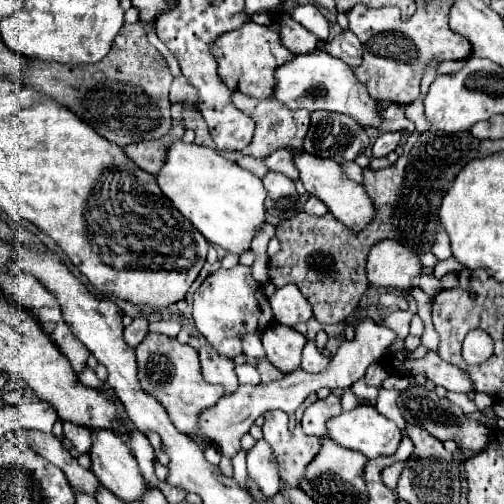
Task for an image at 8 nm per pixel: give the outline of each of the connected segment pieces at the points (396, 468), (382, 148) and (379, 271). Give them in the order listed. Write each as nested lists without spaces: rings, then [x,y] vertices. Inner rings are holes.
[[[409,459],[394,463],[382,471],[382,479],[388,488],[394,490],[396,488],[399,476]]]
[[[392,132],[392,134],[382,134],[378,136],[378,140],[372,146],[372,158],[382,158],[388,152],[392,152],[400,142],[400,132]]]
[[[382,240],[368,252],[366,274],[370,288],[406,290],[412,286],[414,276],[420,274],[420,268],[422,264],[418,256],[396,240]]]

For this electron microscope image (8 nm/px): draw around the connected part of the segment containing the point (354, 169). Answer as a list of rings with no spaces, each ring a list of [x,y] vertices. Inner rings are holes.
[[[342,162],[342,172],[350,178],[350,180],[356,180],[356,182],[362,182],[362,168],[356,166],[354,162]]]

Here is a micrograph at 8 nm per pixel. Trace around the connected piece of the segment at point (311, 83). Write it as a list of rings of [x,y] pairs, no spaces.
[[[314,50],[308,54],[294,56],[290,62],[276,68],[274,80],[276,84],[272,96],[290,110],[298,108],[306,108],[310,112],[328,110],[346,114],[362,126],[376,128],[380,124],[380,112],[376,110],[376,100],[366,92],[366,88],[362,88],[362,84],[358,84],[356,76],[352,74],[352,68],[324,50]]]

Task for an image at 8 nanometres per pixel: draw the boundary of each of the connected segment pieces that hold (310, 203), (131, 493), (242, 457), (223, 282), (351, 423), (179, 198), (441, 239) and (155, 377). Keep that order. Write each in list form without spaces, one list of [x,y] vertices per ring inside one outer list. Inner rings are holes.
[[[310,196],[310,198],[306,200],[306,204],[304,204],[304,212],[310,214],[310,216],[324,216],[324,214],[328,212],[328,208],[326,208],[326,204],[324,204],[322,200]]]
[[[92,430],[92,448],[90,448],[90,460],[92,460],[92,472],[100,480],[104,488],[114,492],[124,502],[134,502],[138,496],[142,496],[144,478],[138,470],[138,462],[132,454],[132,450],[124,444],[124,440],[114,430]]]
[[[238,452],[232,458],[232,466],[234,466],[234,480],[242,486],[242,490],[248,492],[248,486],[246,486],[246,454]]]
[[[234,266],[230,270],[220,268],[214,274],[210,274],[202,286],[194,292],[194,322],[200,330],[200,334],[210,340],[210,344],[214,344],[214,348],[218,350],[218,354],[234,358],[238,354],[242,354],[242,346],[240,346],[240,338],[246,332],[254,332],[260,334],[262,328],[266,328],[266,324],[270,324],[272,312],[270,312],[270,304],[260,288],[260,284],[256,280],[252,280],[252,274],[248,266]]]
[[[356,406],[352,410],[348,410],[348,412],[342,412],[342,414],[334,416],[334,418],[330,418],[326,422],[326,430],[328,430],[328,436],[336,444],[340,444],[340,446],[344,446],[348,450],[362,452],[366,458],[376,458],[376,456],[382,456],[382,454],[386,454],[386,456],[394,454],[396,448],[398,448],[398,442],[402,438],[402,434],[396,428],[396,424],[386,420],[372,406]]]
[[[182,138],[170,140],[164,166],[156,174],[156,182],[174,208],[186,216],[208,242],[218,244],[228,252],[246,252],[254,238],[256,226],[266,220],[266,190],[260,178],[236,162],[226,160],[208,146],[198,146],[194,142],[186,144]]]
[[[442,228],[438,230],[438,236],[434,240],[434,248],[432,248],[432,254],[438,258],[438,260],[446,260],[448,258],[448,252],[450,252],[450,242],[446,240],[446,232],[442,232]]]
[[[146,334],[146,338],[136,346],[134,352],[138,360],[138,378],[142,388],[166,408],[172,424],[180,432],[194,436],[198,412],[214,406],[214,402],[222,396],[218,388],[202,380],[198,368],[198,352],[190,344],[180,344],[178,340],[164,334]]]

